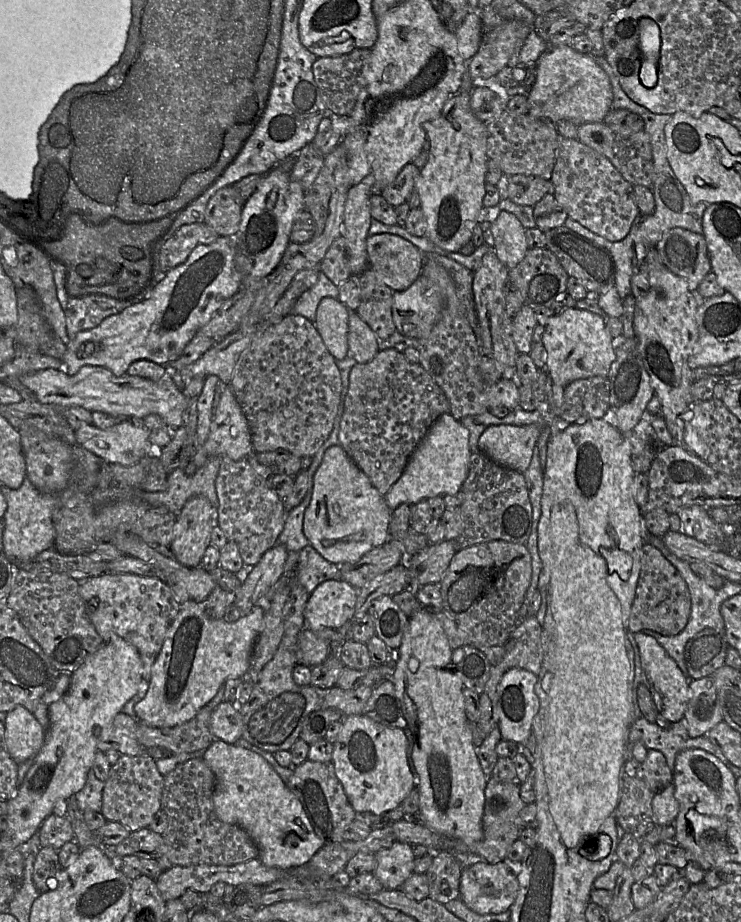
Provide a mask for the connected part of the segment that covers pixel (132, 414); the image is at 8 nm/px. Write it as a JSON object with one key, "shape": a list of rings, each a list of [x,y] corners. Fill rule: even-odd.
{"shape":[[[89,365],[83,366],[75,375],[49,368],[25,374],[20,381],[40,403],[60,408],[81,406],[91,412],[101,411],[122,420],[137,422],[149,414],[157,414],[172,430],[184,425],[185,411],[189,406],[189,400],[182,391],[183,386],[174,383],[168,369],[167,376],[158,381],[127,374],[116,376],[107,368]]]}

